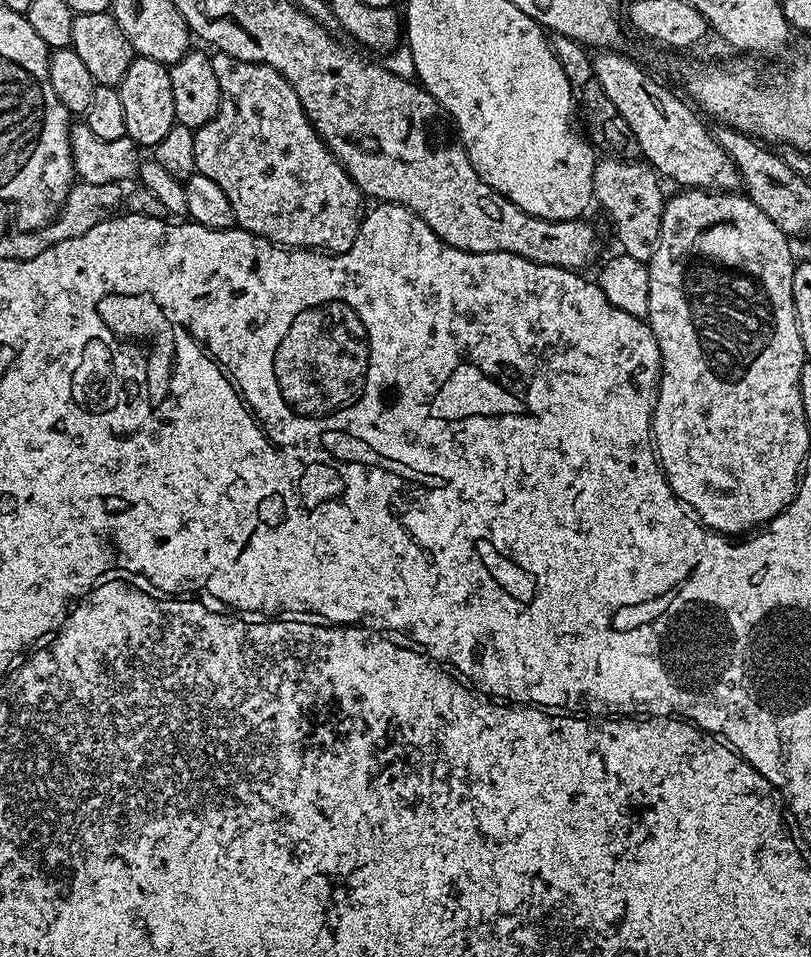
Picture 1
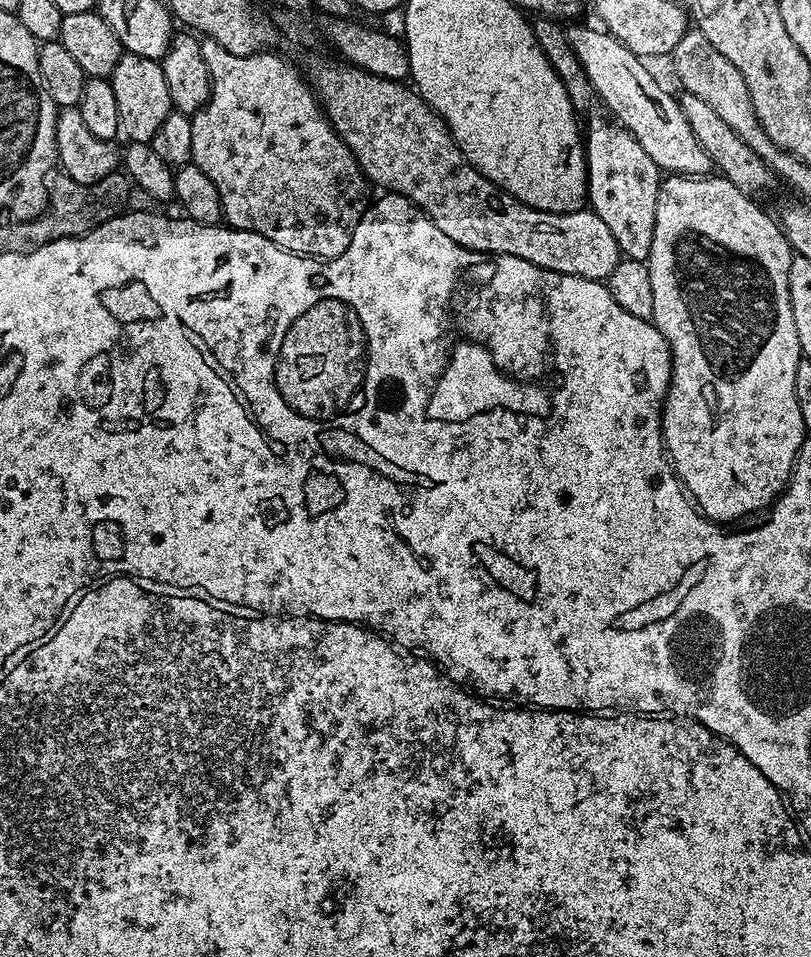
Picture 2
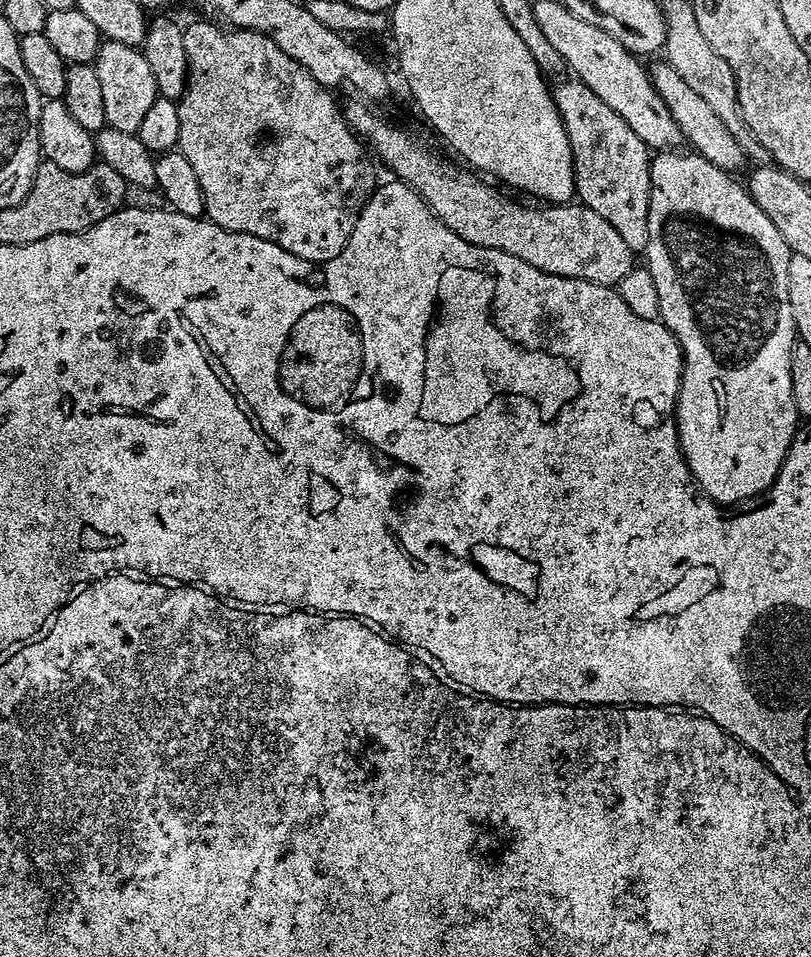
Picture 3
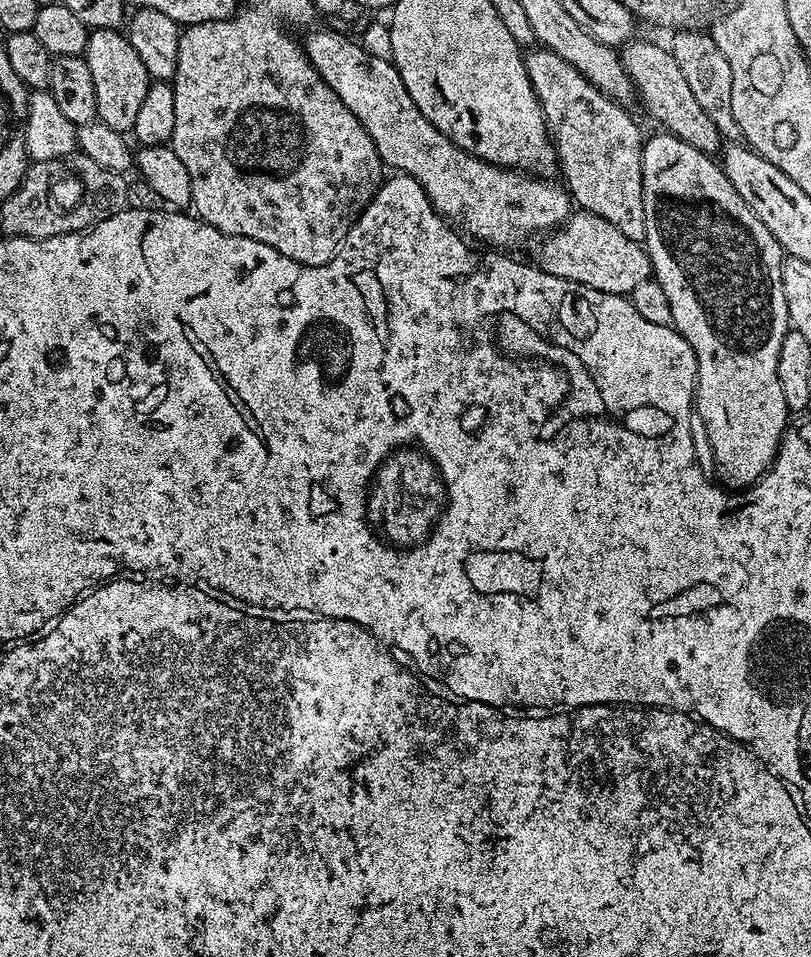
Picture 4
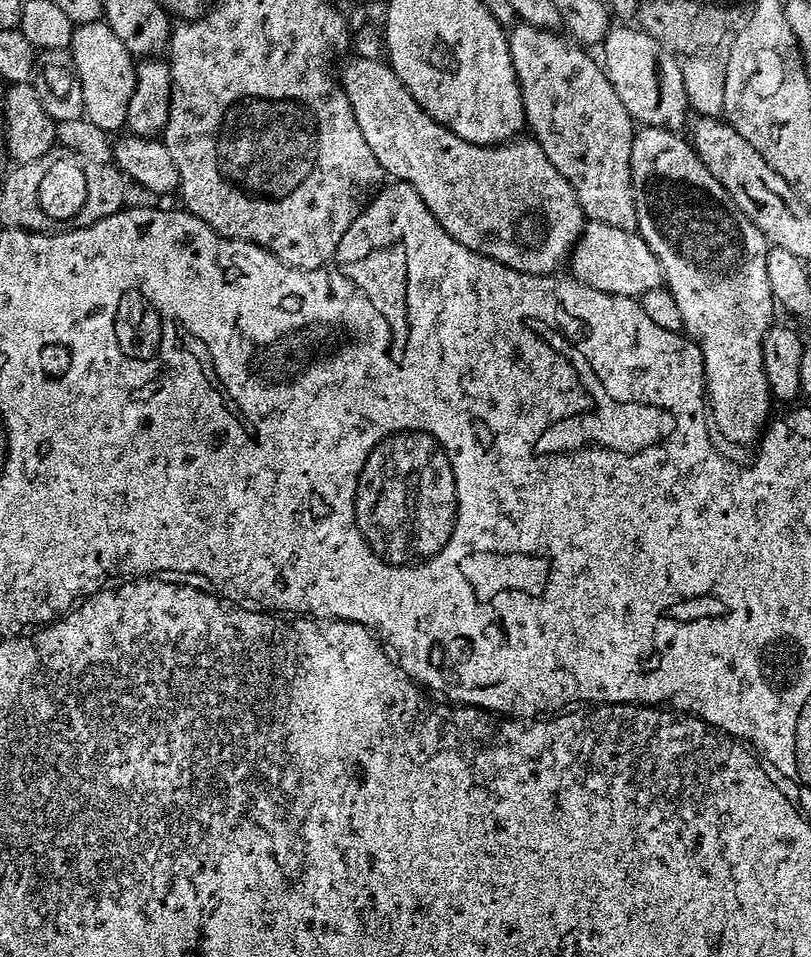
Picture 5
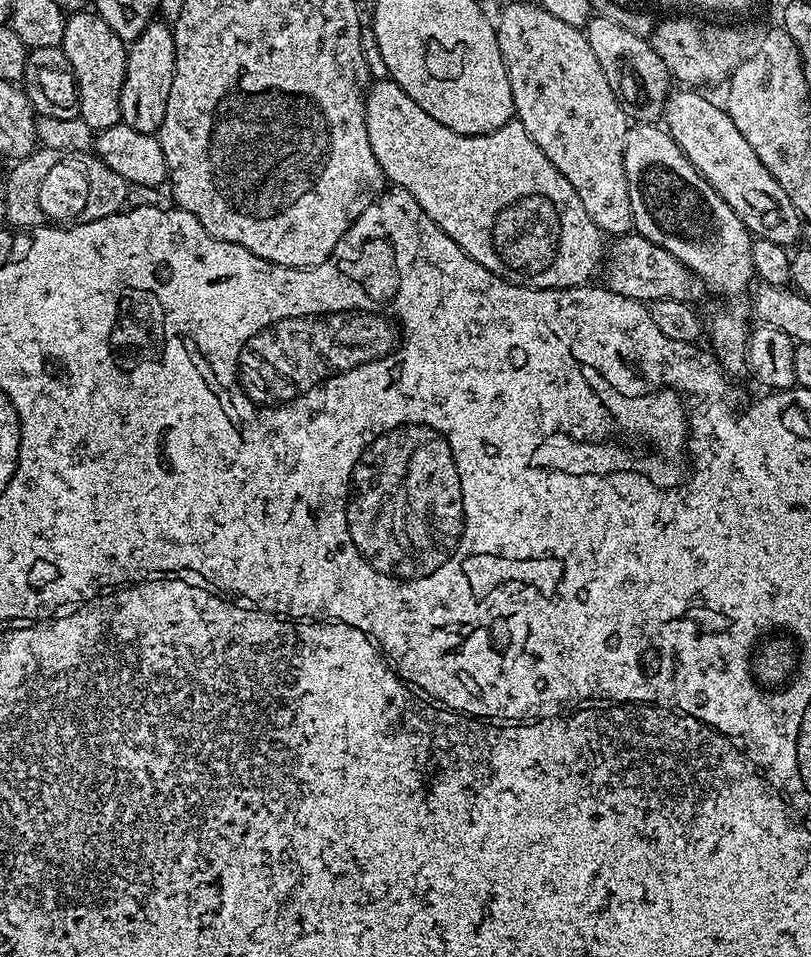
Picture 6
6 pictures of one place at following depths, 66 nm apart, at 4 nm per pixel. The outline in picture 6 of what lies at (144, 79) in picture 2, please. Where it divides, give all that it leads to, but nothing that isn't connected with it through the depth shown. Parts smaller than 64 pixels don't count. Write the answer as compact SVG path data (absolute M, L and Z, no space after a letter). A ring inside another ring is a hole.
M85 10L73 12L65 19L60 47L66 58L70 58L70 66L78 82L80 120L97 133L121 123L120 99L128 61L126 41L118 38L118 34L114 34L114 30L110 30L110 26L106 26L106 22L95 11Z

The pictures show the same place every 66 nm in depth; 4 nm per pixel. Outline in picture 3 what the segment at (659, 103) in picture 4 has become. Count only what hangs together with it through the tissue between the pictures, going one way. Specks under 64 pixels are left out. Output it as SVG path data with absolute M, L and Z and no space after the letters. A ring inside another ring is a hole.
M660 62L656 69L654 67L651 69L650 75L652 84L658 90L662 102L666 102L666 110L670 110L670 114L674 114L674 122L678 122L681 137L686 144L688 140L687 147L696 155L706 158L706 162L714 162L714 166L718 166L718 170L740 174L744 164L746 165L746 157L742 146L738 146L738 142L734 142L734 134L730 134L730 130L726 130L726 122L722 122L722 118L718 118L718 114L714 114L713 108L703 98L698 98L698 94L682 78L682 74L678 74L678 70L674 70L674 66Z

